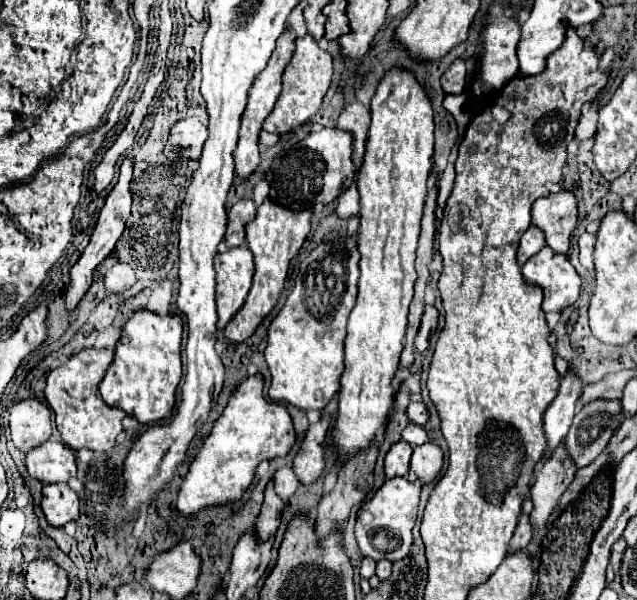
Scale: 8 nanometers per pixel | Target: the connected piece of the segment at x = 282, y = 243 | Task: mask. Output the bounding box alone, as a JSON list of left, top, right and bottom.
[223,198,311,344]

